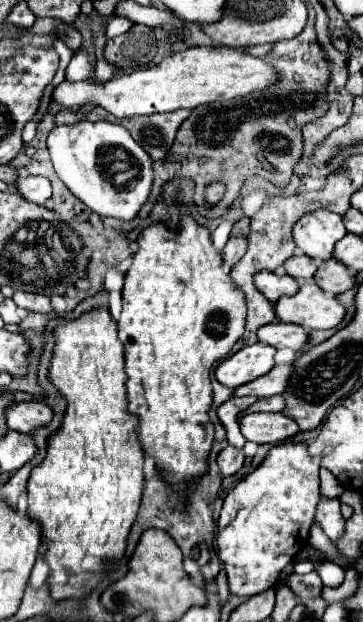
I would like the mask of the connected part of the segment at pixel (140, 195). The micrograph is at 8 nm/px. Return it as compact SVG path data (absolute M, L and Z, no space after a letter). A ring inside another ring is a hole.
M79 121L75 125L59 125L49 133L47 147L51 153L53 167L59 175L59 179L67 185L67 189L83 203L87 209L101 217L115 217L121 221L131 221L137 217L141 207L147 203L149 193L151 193L151 183L153 183L153 161L151 157L141 149L141 145L135 143L135 139L129 135L129 131L119 125L119 123L109 123L109 121ZM111 147L123 147L131 155L133 161L139 163L139 177L133 179L127 187L115 187L109 179L101 177L99 173L99 153Z

